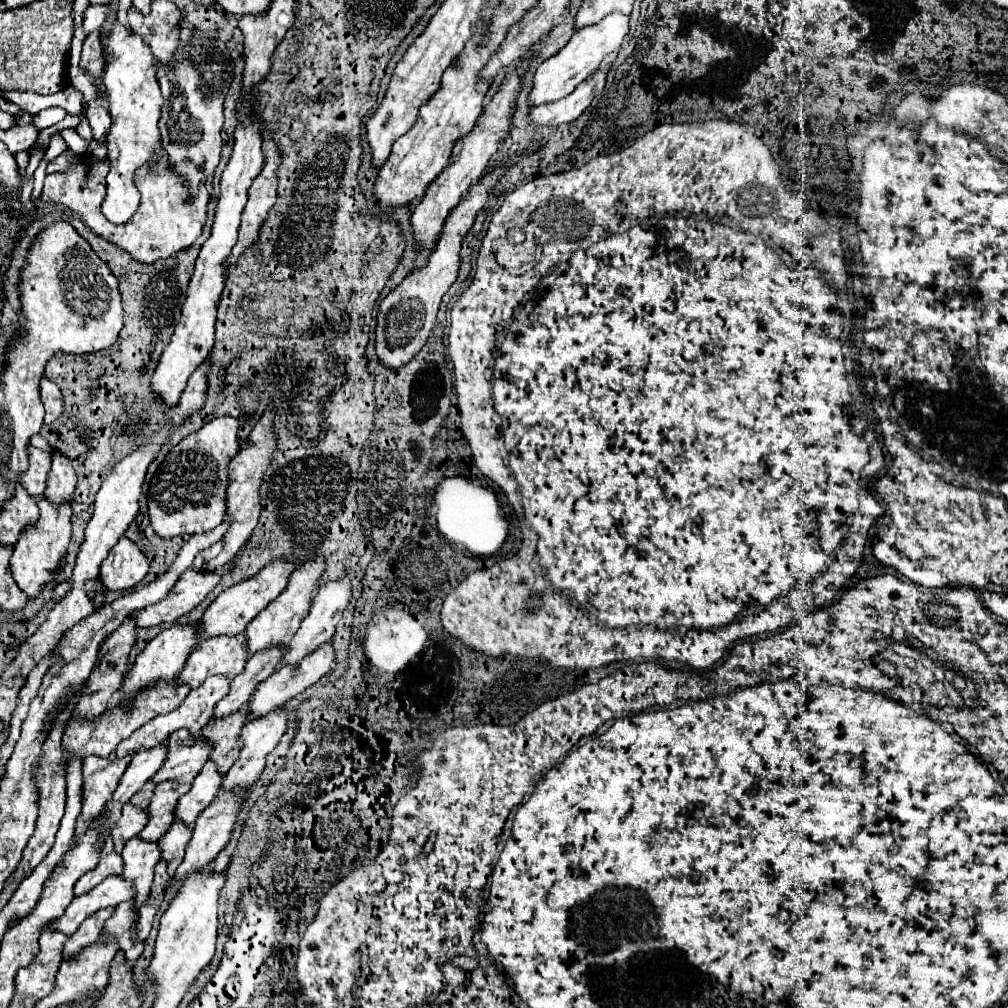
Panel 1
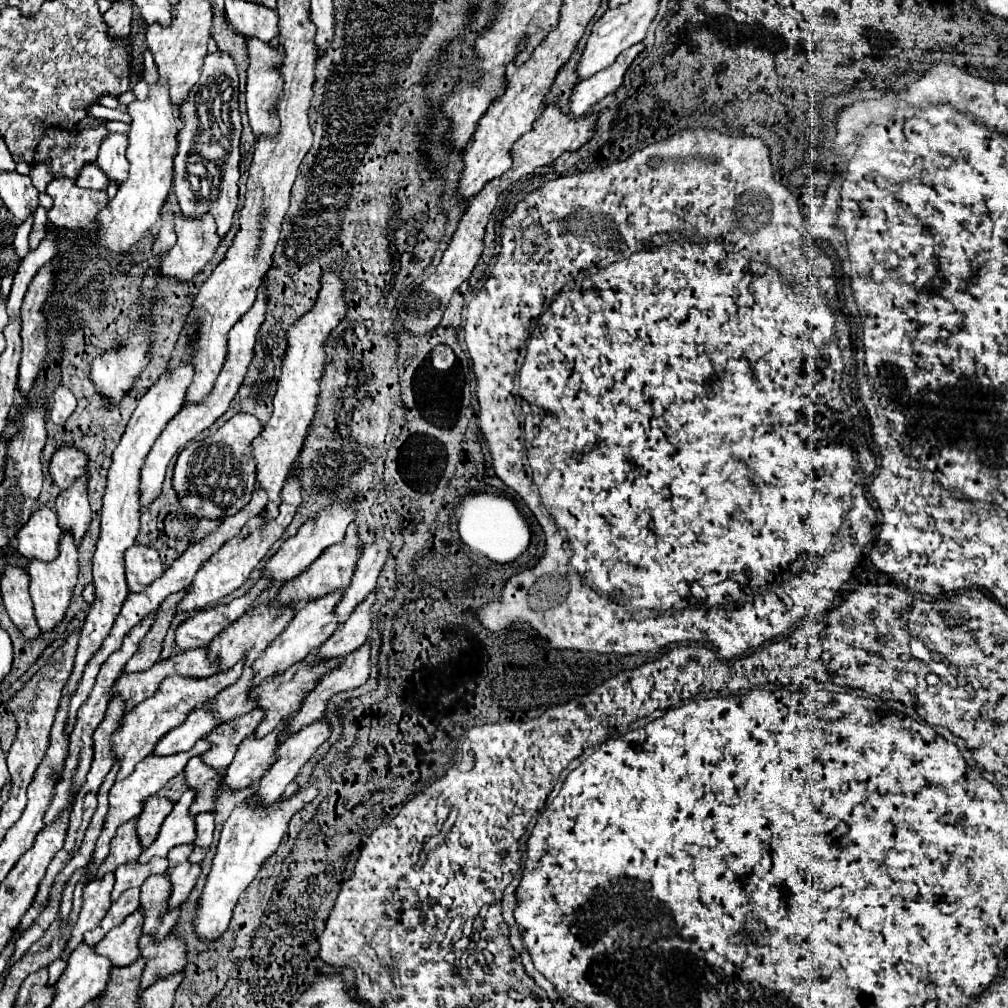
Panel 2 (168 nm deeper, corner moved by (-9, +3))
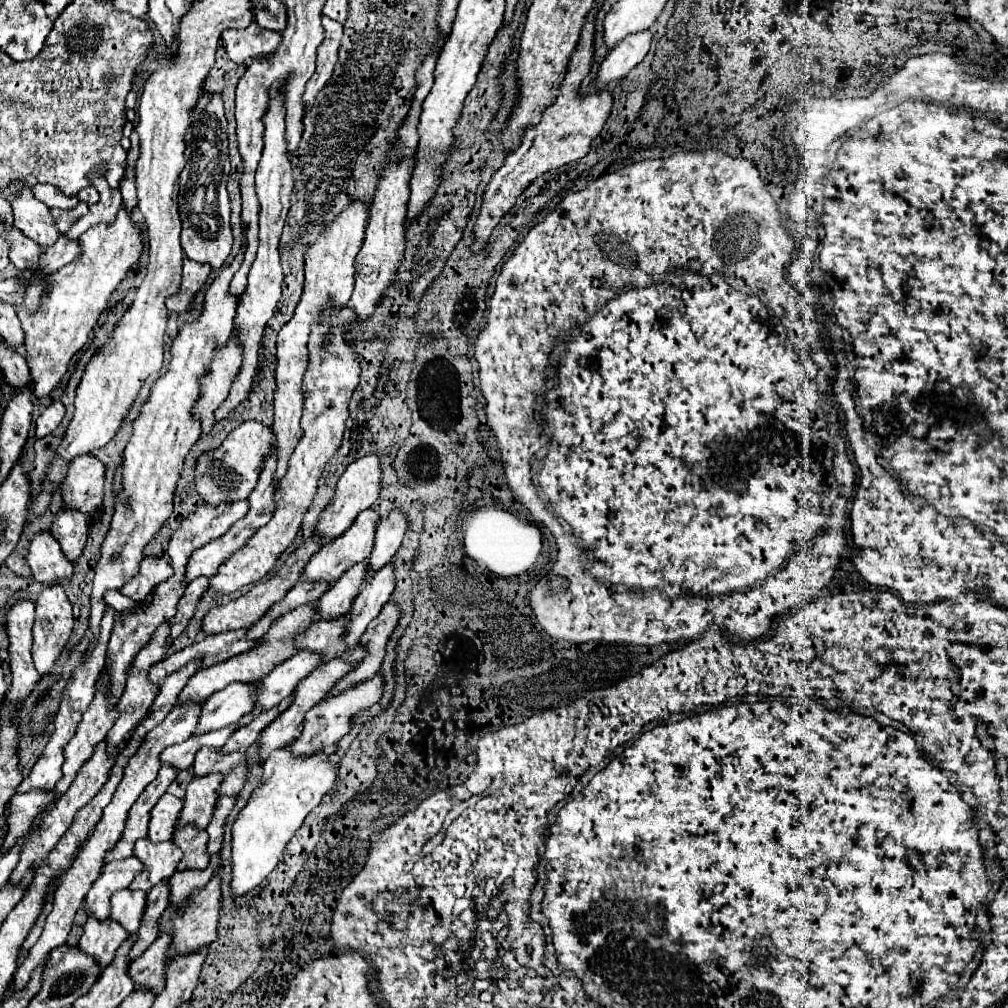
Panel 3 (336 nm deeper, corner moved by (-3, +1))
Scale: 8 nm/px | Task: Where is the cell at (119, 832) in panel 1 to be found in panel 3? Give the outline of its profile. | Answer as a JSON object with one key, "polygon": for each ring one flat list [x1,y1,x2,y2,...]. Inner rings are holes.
{"polygon":[[163,794,159,802,151,810,151,820,149,820,149,840,151,842,163,842,171,840,173,836,173,826,179,816,179,808,183,808,183,802,171,794]]}

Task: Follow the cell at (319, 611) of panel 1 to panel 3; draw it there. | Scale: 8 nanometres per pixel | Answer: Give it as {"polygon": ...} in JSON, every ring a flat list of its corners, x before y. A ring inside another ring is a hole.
{"polygon":[[393,510,385,520,381,520,377,524,373,552,367,558,367,574,369,576,373,576,379,568,389,564,389,560,401,546,405,530,407,530,407,520,399,510]]}

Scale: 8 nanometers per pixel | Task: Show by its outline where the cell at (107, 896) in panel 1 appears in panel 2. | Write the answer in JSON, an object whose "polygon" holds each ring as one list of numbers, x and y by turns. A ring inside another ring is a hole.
{"polygon":[[167,858,149,860,147,864,139,864,137,860,131,860,129,864,121,864,121,868,117,868,115,872,117,880,115,880,115,890,113,890,113,900,117,900,127,888,141,886,149,876,163,874,167,866,169,866]]}

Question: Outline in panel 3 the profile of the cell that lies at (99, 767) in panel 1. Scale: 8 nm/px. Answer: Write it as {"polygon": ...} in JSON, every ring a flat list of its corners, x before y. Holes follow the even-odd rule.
{"polygon":[[307,604,307,606,301,606,301,608,295,608,291,612,287,612,283,618,275,620,271,624,271,628,259,638,259,646,253,646,249,648,247,652,243,654,237,654,233,658,229,658,227,662,221,662,221,664,215,664,211,668,203,668,203,670,197,670,185,684,185,688,181,690,179,698,177,698,177,706,185,706,185,704,197,704,201,706,215,690,221,690,233,682,243,682,243,684,251,684,255,682,255,678,261,678,263,674,267,674,267,670,271,670,271,666,275,666,275,662,283,662,287,658,291,658,297,650,291,646,291,638,303,634,303,630,309,626,307,624,307,618,311,618,311,606,313,604]]}

